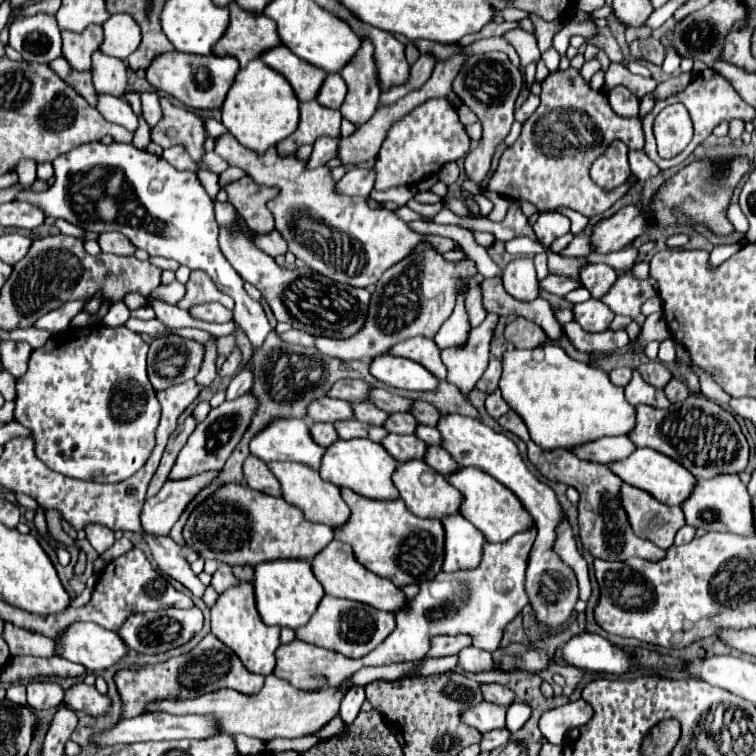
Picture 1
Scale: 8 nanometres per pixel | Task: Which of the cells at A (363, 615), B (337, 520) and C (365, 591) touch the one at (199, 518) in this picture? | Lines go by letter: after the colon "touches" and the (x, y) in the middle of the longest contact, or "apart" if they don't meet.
A: apart
B: touches (305, 515)
C: touches (322, 549)

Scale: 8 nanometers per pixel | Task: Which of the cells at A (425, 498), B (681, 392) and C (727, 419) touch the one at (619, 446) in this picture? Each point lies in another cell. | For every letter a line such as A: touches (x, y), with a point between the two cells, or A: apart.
A: apart
B: apart
C: touches (630, 440)

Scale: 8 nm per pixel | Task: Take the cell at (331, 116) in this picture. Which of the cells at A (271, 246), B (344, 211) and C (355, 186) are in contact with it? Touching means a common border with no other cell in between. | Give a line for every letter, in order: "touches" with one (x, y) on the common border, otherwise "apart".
A: apart
B: touches (283, 154)
C: apart

